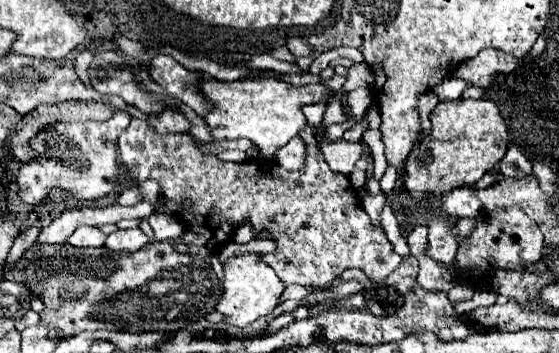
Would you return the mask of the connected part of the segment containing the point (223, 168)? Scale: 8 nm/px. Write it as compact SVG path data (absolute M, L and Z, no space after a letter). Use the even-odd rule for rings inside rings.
M131 119L127 129L119 135L119 155L121 161L127 165L129 173L135 181L143 179L155 179L161 185L161 191L165 197L173 201L181 201L189 197L195 207L193 211L181 211L179 217L191 227L191 231L197 235L193 247L189 251L199 257L209 257L209 253L221 249L225 243L233 239L235 229L249 217L253 225L253 233L261 229L269 229L277 243L275 255L265 255L265 263L275 269L275 273L281 277L285 285L299 283L305 287L325 287L335 277L339 277L349 267L363 269L375 283L381 283L393 269L399 267L401 255L395 253L393 245L385 237L383 231L373 229L367 213L363 211L363 205L353 191L349 177L343 173L335 173L325 165L325 159L321 157L321 151L317 149L315 141L315 129L307 125L301 129L299 137L307 143L307 163L303 171L285 171L273 161L267 159L251 159L245 163L233 163L233 161L221 161L213 153L203 153L203 149L191 139L181 135L159 135L149 129L149 125L143 119Z

